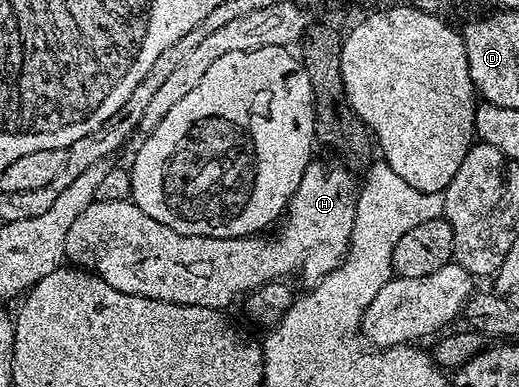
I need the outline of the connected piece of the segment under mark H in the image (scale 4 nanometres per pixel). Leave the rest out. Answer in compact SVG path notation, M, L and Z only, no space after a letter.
M311 161L306 166L304 177L300 177L300 185L284 212L286 227L280 228L275 235L240 239L181 235L176 233L176 229L168 229L168 225L160 225L160 221L148 217L148 213L141 211L130 199L96 201L88 205L88 209L84 209L80 217L76 217L72 229L68 229L66 259L79 268L93 271L101 279L108 281L112 289L120 289L120 293L132 293L140 297L159 299L165 303L179 303L193 307L226 309L233 299L241 300L266 283L289 280L291 278L289 275L302 274L306 285L319 283L328 273L341 267L350 248L354 224L355 172L345 165L334 163Z

